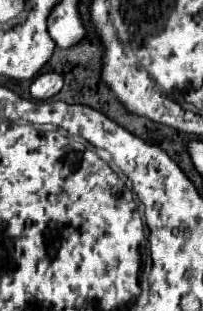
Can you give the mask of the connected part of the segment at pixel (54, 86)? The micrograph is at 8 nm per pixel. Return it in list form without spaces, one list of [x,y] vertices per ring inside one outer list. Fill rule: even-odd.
[[[43,73],[31,83],[29,91],[31,91],[33,99],[45,101],[45,99],[57,95],[61,91],[61,87],[63,87],[63,77],[59,73]]]

